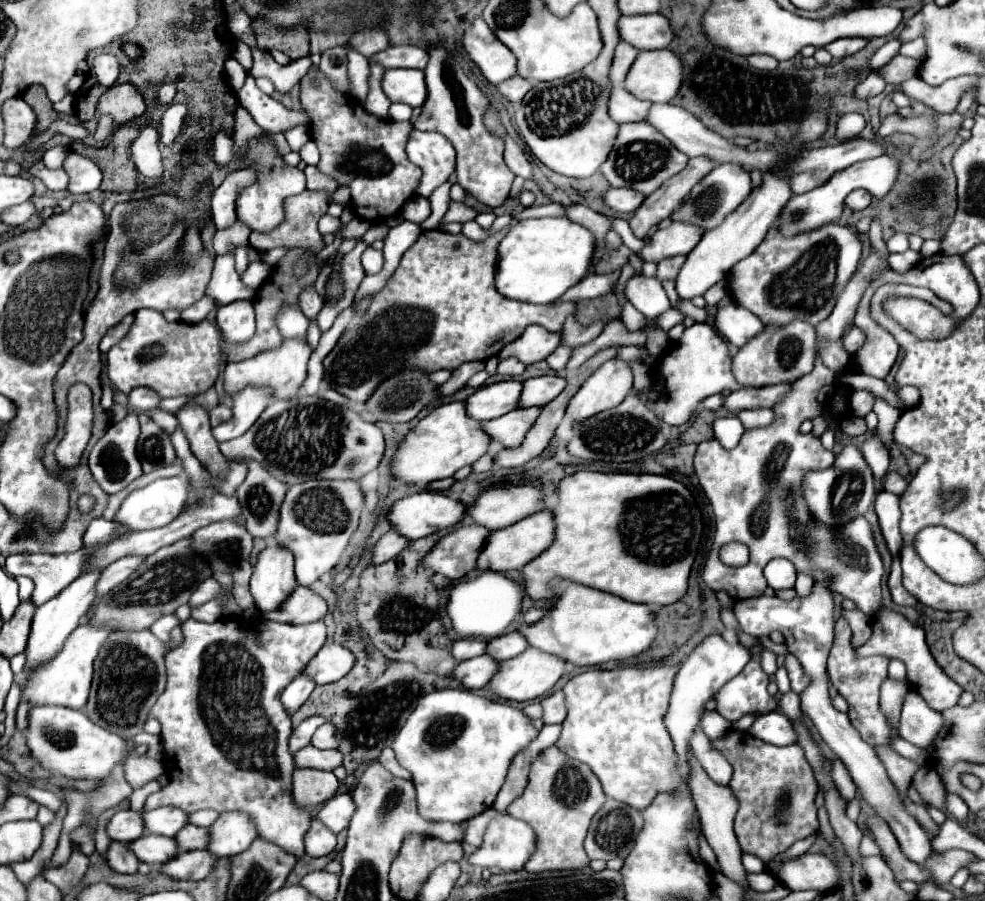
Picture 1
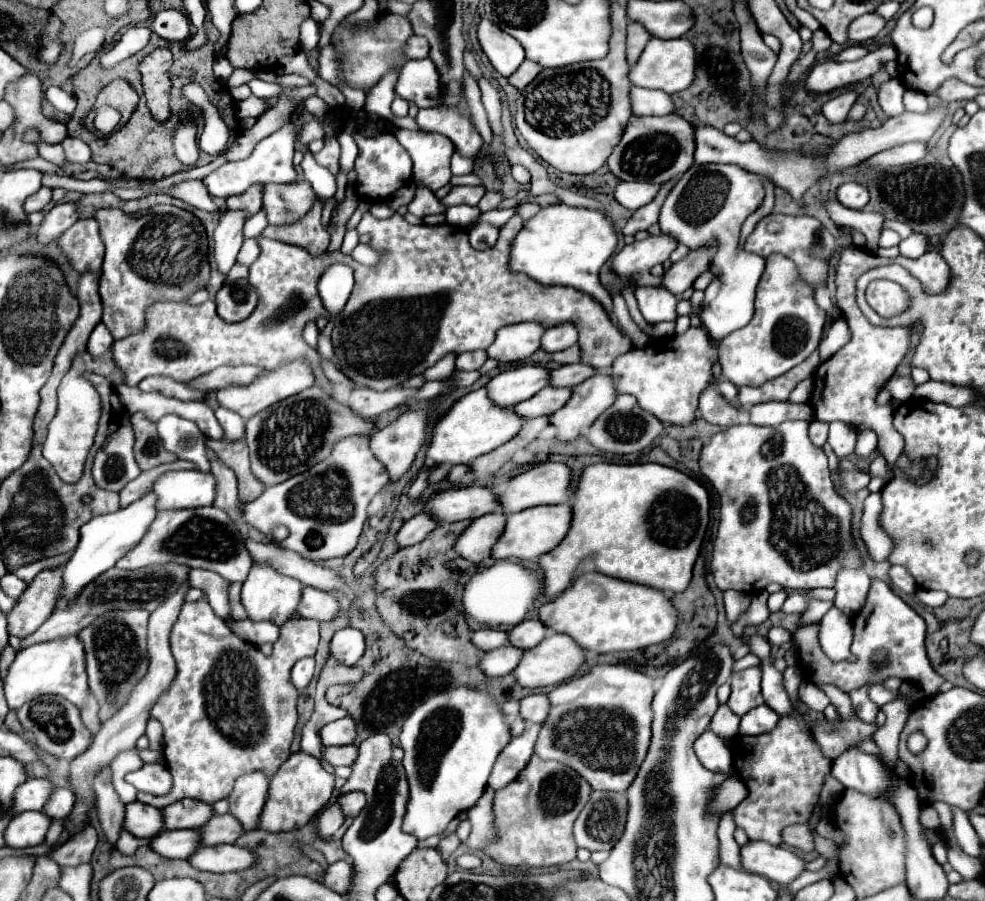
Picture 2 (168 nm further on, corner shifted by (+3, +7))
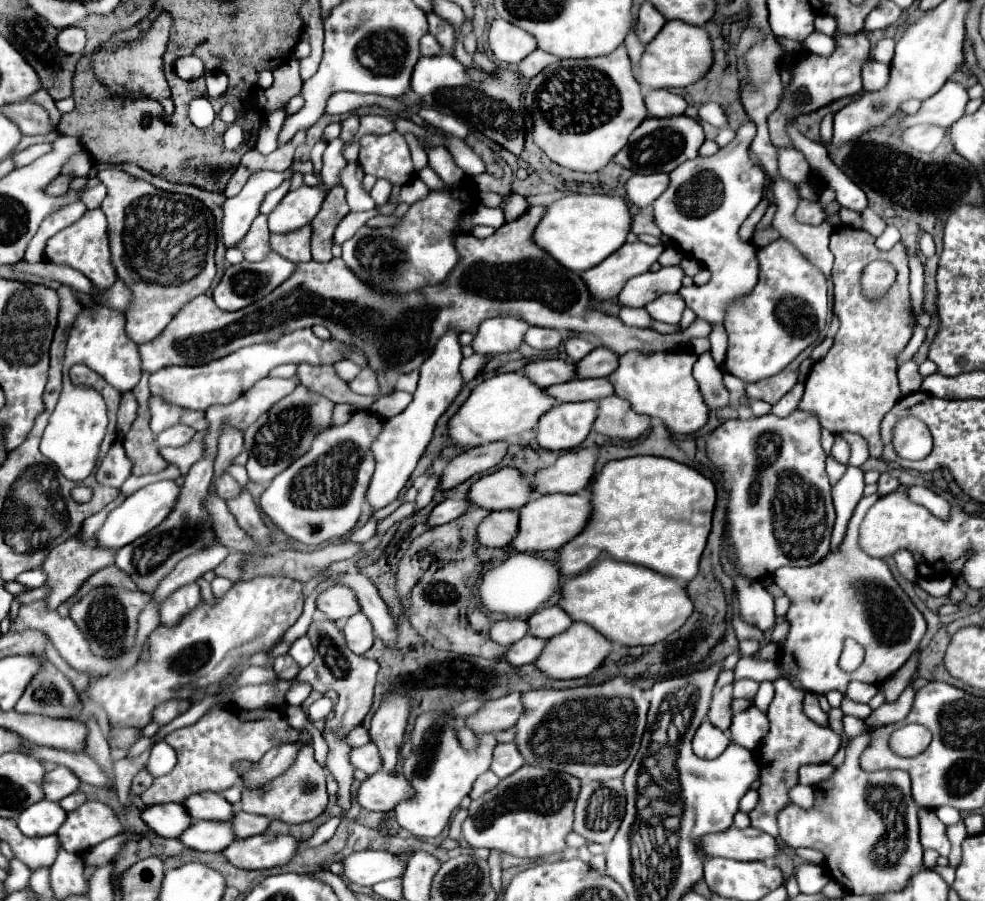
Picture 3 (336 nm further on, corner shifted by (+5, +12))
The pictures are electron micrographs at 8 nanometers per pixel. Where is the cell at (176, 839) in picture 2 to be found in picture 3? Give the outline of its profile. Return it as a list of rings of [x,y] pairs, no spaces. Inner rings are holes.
[[[195,822],[179,840],[193,850],[223,852],[237,840],[237,836],[233,834],[231,822]]]

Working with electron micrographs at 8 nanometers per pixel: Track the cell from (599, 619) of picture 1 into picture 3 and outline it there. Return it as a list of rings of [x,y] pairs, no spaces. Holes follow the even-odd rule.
[[[603,558],[587,572],[571,578],[561,590],[559,606],[575,622],[589,622],[605,638],[623,646],[657,644],[679,630],[693,612],[693,602],[683,582],[613,558]]]

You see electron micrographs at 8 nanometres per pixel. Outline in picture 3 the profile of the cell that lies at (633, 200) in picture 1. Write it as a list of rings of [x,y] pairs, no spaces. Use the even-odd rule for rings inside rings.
[[[635,174],[633,178],[629,178],[627,182],[627,198],[629,202],[633,202],[639,208],[649,206],[651,202],[655,202],[669,186],[669,174]]]

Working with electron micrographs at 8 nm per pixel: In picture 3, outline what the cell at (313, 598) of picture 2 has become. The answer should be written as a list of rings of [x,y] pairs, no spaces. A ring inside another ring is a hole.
[[[333,586],[317,598],[317,610],[325,612],[331,620],[347,620],[357,614],[361,606],[349,586]]]

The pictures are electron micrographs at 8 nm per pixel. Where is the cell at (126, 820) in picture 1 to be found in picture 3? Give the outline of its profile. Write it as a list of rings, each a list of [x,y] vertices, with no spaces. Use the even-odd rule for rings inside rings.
[[[181,804],[149,806],[141,812],[143,822],[163,838],[179,838],[191,824],[193,818]]]

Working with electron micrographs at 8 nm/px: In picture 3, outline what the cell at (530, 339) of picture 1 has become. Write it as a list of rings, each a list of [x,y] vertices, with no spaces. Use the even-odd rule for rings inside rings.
[[[495,316],[481,322],[479,332],[475,334],[471,346],[477,354],[503,354],[515,350],[525,336],[525,330],[529,324],[525,324],[519,318],[507,318],[507,316]]]

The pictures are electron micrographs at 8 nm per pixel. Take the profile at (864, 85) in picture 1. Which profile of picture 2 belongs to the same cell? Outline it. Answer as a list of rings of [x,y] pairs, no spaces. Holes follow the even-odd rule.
[[[847,89],[843,95],[827,101],[827,103],[823,105],[823,115],[825,115],[829,121],[833,121],[833,123],[845,121],[847,113],[849,113],[851,105],[857,101],[857,97],[859,97],[859,93],[857,93],[855,89]]]

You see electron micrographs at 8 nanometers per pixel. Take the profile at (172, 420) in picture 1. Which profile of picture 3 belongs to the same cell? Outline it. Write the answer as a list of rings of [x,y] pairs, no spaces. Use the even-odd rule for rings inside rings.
[[[177,424],[177,426],[157,434],[157,444],[159,446],[183,446],[185,442],[189,442],[189,438],[193,438],[193,434],[195,434],[193,428]]]

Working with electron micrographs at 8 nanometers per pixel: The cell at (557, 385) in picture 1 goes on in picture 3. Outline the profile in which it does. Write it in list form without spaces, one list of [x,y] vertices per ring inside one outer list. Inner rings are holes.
[[[601,346],[601,348],[595,348],[591,354],[587,354],[587,358],[577,362],[575,366],[577,366],[577,376],[579,378],[609,376],[619,366],[619,354],[615,354],[609,348]]]

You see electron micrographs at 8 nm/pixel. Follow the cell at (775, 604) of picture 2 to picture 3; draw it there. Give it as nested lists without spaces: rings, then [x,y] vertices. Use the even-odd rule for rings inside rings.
[[[743,574],[735,576],[735,592],[739,602],[739,616],[743,622],[759,628],[761,632],[775,626],[773,596],[757,580],[745,578]]]

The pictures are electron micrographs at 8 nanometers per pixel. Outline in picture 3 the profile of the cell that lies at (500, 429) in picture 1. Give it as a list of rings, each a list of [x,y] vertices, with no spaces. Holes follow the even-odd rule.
[[[575,378],[573,382],[565,382],[561,386],[549,386],[547,390],[559,402],[599,400],[599,398],[605,398],[605,396],[615,394],[615,388],[609,382],[609,378],[587,378],[587,380]]]

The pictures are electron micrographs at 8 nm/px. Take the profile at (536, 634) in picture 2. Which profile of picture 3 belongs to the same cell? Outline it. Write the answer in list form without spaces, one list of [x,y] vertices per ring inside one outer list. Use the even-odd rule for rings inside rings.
[[[559,606],[543,608],[537,614],[533,614],[527,622],[529,622],[529,632],[533,636],[547,638],[547,640],[557,636],[557,634],[561,634],[563,630],[567,630],[573,624],[571,616]]]

